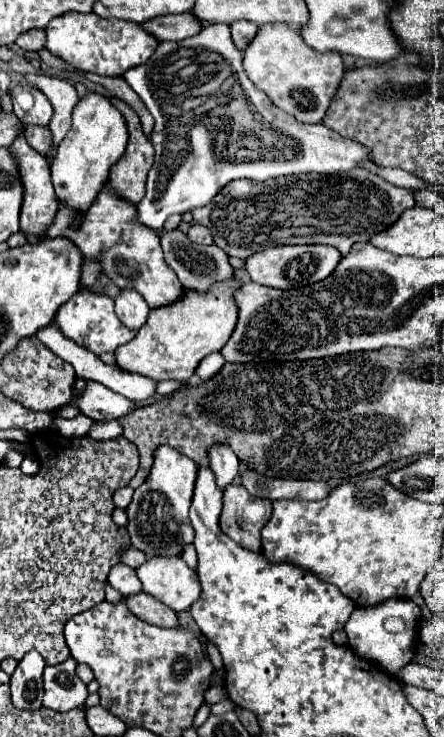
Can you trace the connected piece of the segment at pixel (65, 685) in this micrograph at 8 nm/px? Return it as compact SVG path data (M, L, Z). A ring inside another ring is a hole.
M70 657L60 665L44 669L44 707L64 713L86 703L90 693L76 675L76 665L78 663Z

